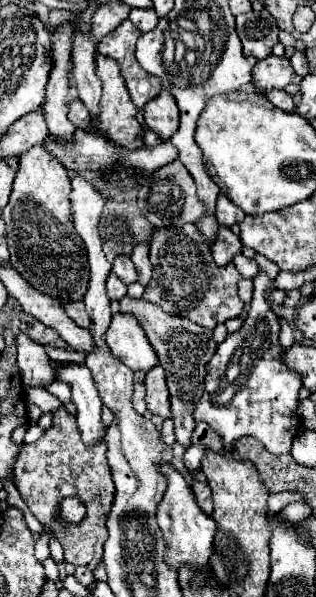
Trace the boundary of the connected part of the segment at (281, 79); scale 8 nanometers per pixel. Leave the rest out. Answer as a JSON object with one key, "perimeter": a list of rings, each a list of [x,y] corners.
{"perimeter":[[[267,56],[265,60],[259,60],[253,70],[253,86],[261,92],[269,92],[273,88],[285,88],[291,84],[293,68],[287,56]]]}

